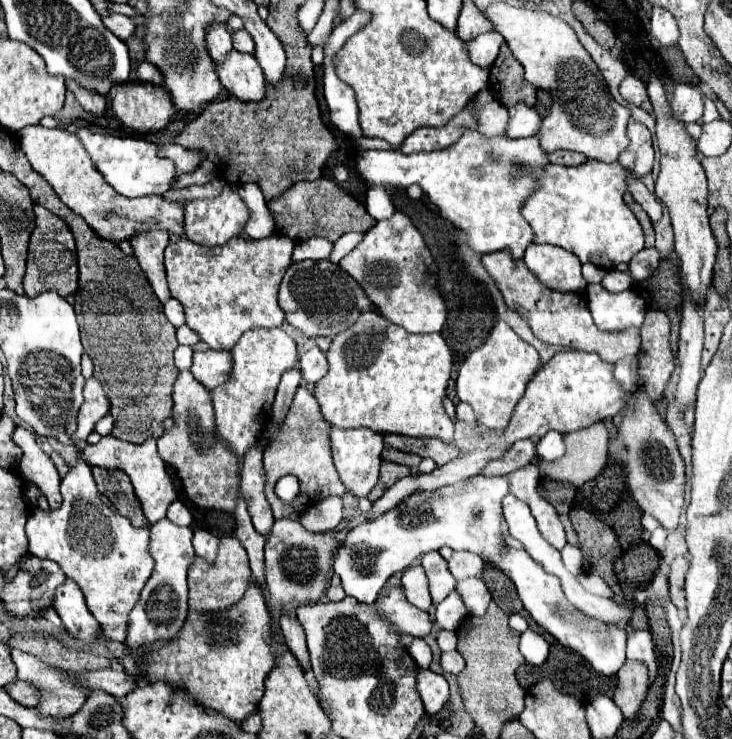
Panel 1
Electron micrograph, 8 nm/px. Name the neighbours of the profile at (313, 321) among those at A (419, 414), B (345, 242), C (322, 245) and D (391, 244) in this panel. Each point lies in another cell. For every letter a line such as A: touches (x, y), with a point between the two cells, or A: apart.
A: touches (353, 323)
B: touches (331, 261)
C: touches (310, 259)
D: touches (359, 285)

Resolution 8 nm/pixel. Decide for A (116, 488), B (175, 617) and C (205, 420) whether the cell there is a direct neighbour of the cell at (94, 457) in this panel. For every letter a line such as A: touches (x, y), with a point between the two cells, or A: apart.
A: touches (131, 484)
B: touches (157, 520)
C: touches (159, 453)

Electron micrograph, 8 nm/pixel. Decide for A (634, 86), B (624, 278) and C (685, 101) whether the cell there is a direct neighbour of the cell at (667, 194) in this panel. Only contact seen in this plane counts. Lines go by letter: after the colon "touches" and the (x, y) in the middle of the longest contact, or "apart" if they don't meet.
A: touches (649, 97)
B: apart
C: touches (672, 110)

